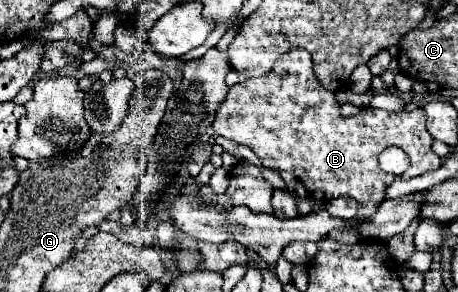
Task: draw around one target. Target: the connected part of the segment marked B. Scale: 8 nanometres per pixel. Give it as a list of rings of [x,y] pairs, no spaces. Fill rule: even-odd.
[[[292,48],[284,52],[268,74],[232,86],[216,110],[212,128],[214,134],[252,148],[266,168],[290,170],[304,184],[308,194],[322,204],[328,204],[340,196],[354,198],[358,202],[358,218],[368,218],[368,214],[376,210],[376,206],[384,200],[384,190],[394,178],[392,174],[386,174],[378,168],[378,154],[386,146],[400,146],[410,158],[410,168],[400,178],[420,176],[442,166],[442,158],[432,150],[434,138],[426,130],[426,114],[422,108],[400,114],[378,108],[362,108],[356,116],[342,116],[340,102],[336,102],[332,90],[320,86],[318,78],[314,76],[312,54],[304,48]]]

